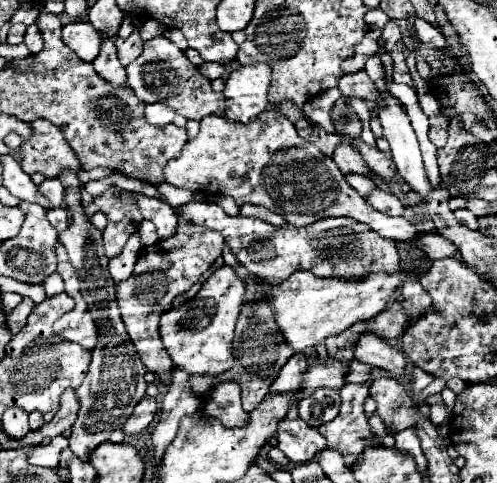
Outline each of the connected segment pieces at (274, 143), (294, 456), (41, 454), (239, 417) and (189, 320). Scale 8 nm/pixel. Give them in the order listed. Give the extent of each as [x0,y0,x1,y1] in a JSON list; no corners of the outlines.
[[163,109,463,261],[277,405,325,463],[29,435,67,467],[205,381,247,427],[161,265,245,375]]

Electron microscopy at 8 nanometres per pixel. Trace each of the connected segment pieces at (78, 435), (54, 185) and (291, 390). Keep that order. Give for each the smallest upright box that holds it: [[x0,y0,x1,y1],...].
[[69,353,145,461],[41,177,63,207],[271,353,307,397]]

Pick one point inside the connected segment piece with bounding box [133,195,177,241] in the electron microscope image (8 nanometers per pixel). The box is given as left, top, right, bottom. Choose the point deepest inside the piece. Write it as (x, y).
(163, 215)

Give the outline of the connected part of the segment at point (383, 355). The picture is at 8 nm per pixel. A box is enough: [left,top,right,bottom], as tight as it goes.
[355,335,407,377]

